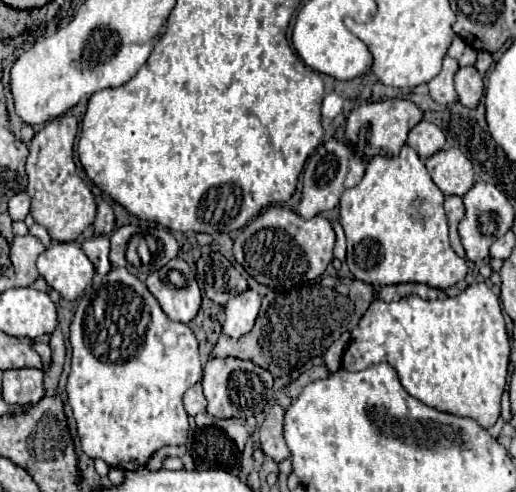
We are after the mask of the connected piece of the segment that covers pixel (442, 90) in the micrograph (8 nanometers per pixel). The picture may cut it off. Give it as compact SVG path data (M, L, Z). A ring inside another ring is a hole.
M450 56L444 58L444 66L442 66L442 72L432 78L428 82L428 90L430 90L430 96L438 102L438 104L450 104L456 100L456 90L454 90L454 74L458 72L458 62Z

